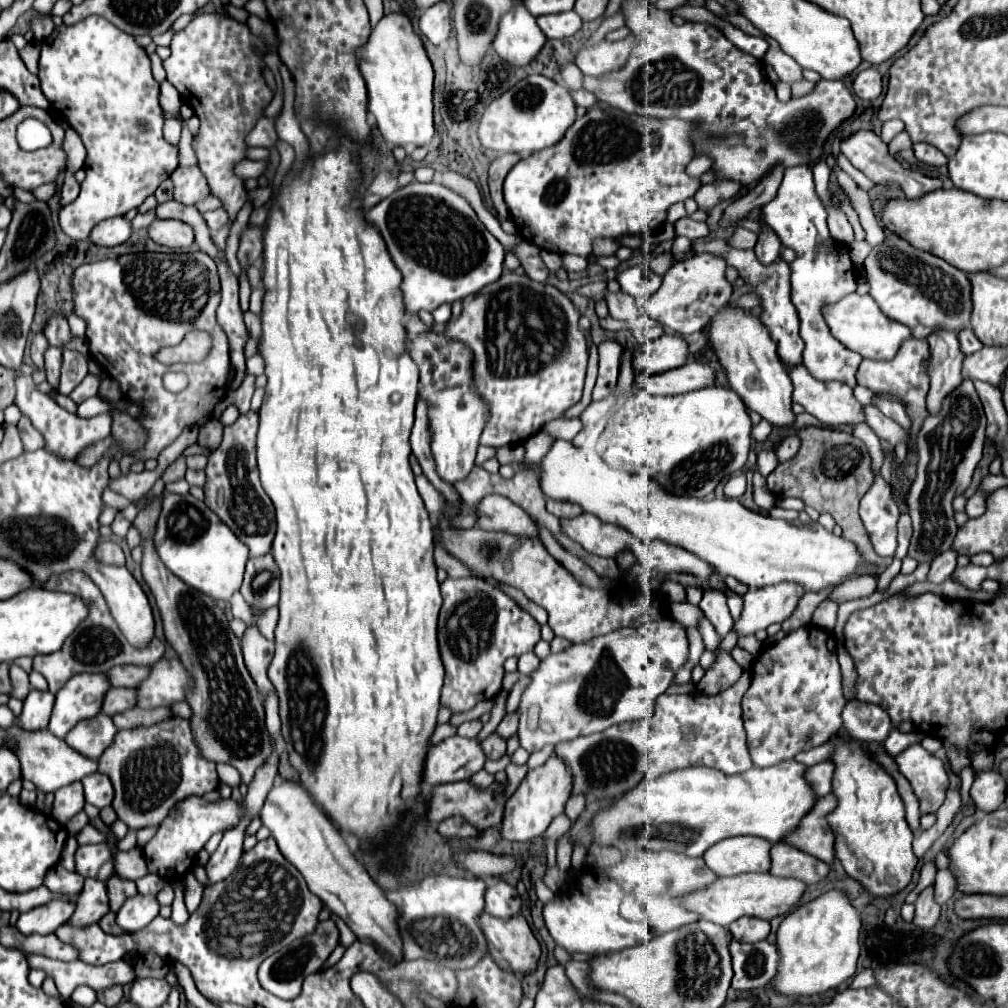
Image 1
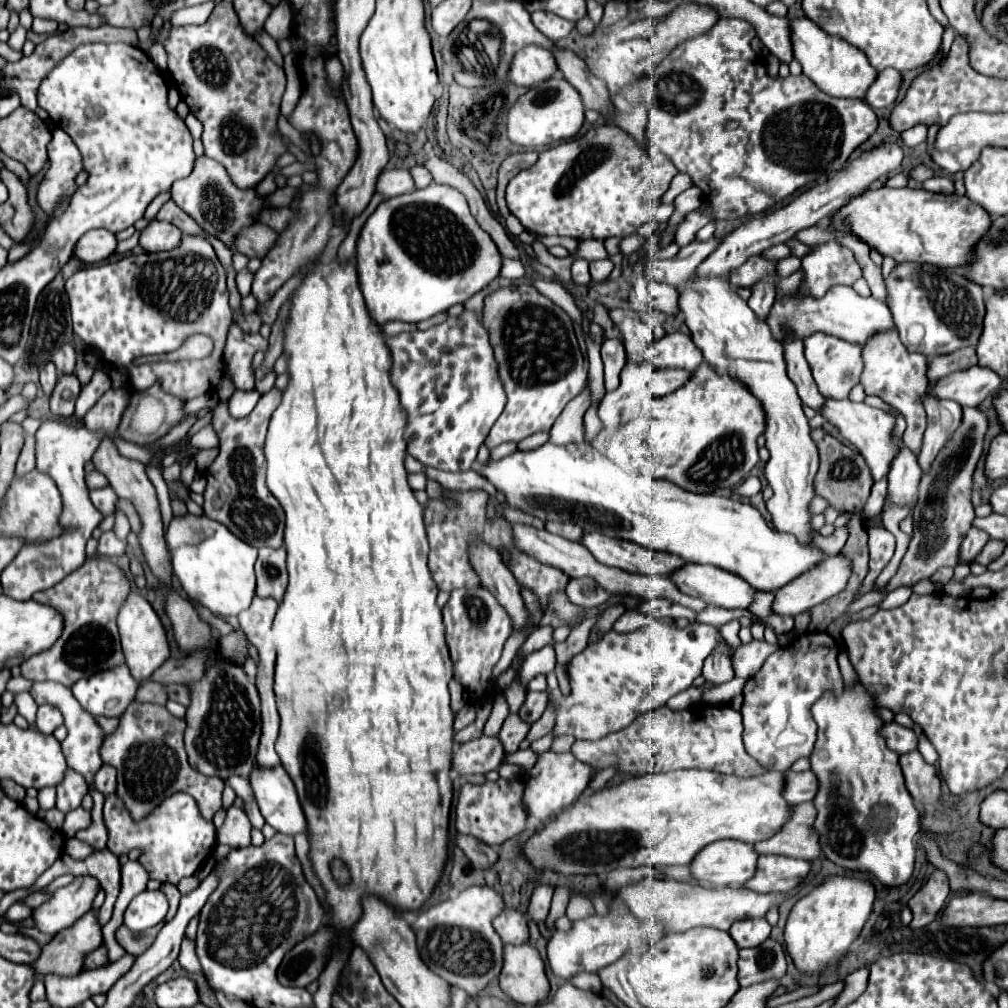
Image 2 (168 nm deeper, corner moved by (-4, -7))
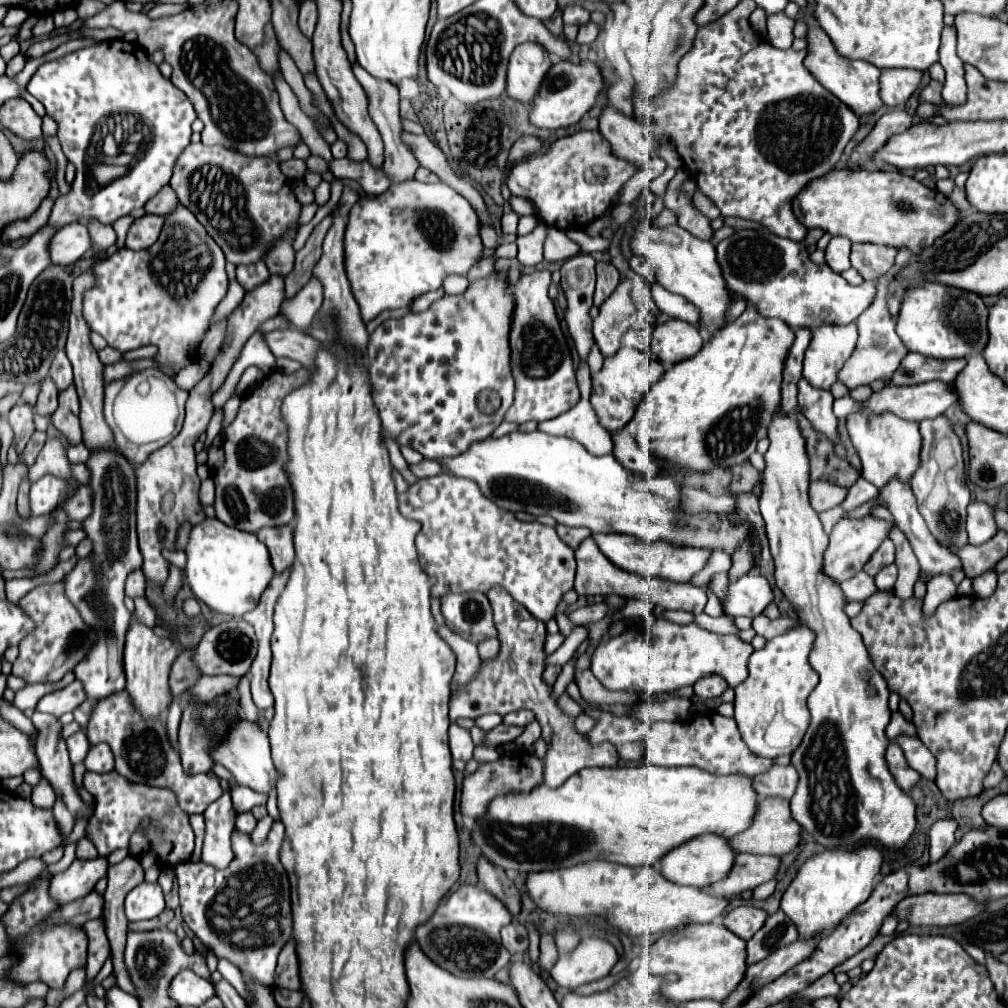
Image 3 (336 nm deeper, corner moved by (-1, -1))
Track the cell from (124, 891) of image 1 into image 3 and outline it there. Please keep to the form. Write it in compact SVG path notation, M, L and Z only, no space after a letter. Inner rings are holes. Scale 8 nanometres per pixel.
M82 837L80 841L76 841L76 859L94 859L94 857L98 857L98 851L90 839Z

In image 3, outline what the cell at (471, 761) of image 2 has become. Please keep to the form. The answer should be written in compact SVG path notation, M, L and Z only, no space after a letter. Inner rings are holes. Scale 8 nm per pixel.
M498 725L494 727L492 731L488 731L486 735L486 743L490 747L496 747L496 745L502 745L502 743L508 743L508 741L514 741L520 733L524 731L524 727L516 727L516 725Z

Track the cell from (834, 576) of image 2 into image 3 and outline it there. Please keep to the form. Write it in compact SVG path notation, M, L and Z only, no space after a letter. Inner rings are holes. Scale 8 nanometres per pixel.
M866 515L866 517L860 517L860 519L842 519L834 527L834 531L830 535L830 545L828 545L826 555L824 555L826 575L830 575L832 579L836 579L840 583L854 577L858 571L862 571L868 557L872 557L872 553L882 545L882 541L888 539L892 527L894 527L892 521L878 519L878 517L872 517L872 515Z

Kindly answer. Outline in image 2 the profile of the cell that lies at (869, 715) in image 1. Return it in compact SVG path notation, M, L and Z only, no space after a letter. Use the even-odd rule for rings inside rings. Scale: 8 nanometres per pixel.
M889 721L889 723L883 723L881 731L883 739L887 741L887 747L899 755L903 753L909 753L909 751L915 751L917 749L917 737L911 729L895 723L895 721Z

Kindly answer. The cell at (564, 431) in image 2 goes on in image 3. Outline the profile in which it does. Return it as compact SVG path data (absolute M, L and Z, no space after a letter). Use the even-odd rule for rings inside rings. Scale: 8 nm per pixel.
M578 253L564 261L560 267L562 273L562 291L568 299L566 309L566 323L570 329L570 335L576 343L578 355L582 359L588 357L588 351L592 347L592 319L588 315L592 307L592 295L594 295L594 257L588 253Z

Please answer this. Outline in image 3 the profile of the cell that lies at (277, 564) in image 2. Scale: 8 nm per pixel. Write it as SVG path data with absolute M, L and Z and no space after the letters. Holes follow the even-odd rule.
M280 525L276 529L260 529L256 535L268 547L276 573L282 573L286 567L294 563L292 525Z

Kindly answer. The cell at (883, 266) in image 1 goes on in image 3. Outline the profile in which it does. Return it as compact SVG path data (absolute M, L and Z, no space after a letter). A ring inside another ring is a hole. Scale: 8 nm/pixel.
M926 283L924 287L906 293L896 319L896 333L908 351L934 359L968 359L972 353L982 353L988 343L986 321L988 309L980 295L938 283Z

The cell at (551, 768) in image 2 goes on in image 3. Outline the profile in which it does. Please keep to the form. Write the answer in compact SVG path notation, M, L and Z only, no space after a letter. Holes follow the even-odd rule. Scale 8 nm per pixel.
M494 587L488 593L492 611L494 611L494 625L498 629L500 651L492 659L482 659L478 673L468 683L460 685L460 689L450 697L450 721L456 719L476 719L486 713L506 713L518 709L532 709L536 719L542 727L542 737L548 743L548 753L544 757L544 785L558 787L570 775L584 767L616 767L620 757L614 745L588 745L586 735L574 729L574 717L566 715L554 695L552 685L542 679L546 669L546 625L536 621L532 613L528 613L518 601L514 601L504 589Z

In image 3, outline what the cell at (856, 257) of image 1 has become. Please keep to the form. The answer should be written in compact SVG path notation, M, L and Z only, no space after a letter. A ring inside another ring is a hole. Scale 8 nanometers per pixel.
M852 243L852 267L866 279L876 281L894 267L898 249L876 243Z

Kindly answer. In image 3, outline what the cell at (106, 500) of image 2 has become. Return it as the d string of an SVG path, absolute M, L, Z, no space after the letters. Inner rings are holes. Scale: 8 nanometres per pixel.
M82 485L76 491L76 497L64 505L64 509L68 509L68 515L72 515L74 521L84 521L92 511L92 489L88 485Z

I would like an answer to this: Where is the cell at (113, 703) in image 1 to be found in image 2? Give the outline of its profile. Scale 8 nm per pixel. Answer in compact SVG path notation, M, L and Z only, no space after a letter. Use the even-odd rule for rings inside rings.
M141 683L133 701L165 705L167 703L167 693L165 693L165 689L163 689L161 683Z

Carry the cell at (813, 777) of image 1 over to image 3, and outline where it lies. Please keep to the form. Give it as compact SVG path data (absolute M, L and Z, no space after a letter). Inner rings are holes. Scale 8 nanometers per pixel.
M774 765L772 769L768 769L762 775L756 775L752 779L752 787L756 789L758 797L784 797L790 799L792 793L796 791L796 783L798 783L798 773L792 765L780 767Z

